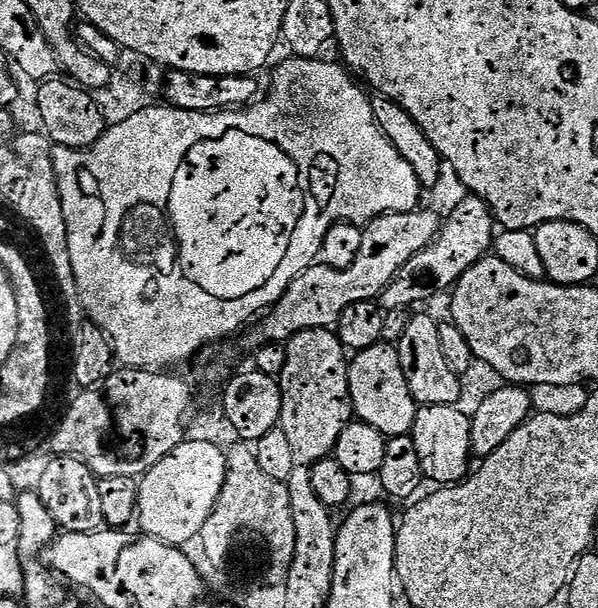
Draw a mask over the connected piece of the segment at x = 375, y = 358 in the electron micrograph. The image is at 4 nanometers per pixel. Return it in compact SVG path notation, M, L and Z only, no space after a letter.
M381 341L373 347L355 352L348 364L348 384L352 394L352 409L359 422L370 424L385 437L408 435L416 426L418 404L410 393L406 363L391 342Z

